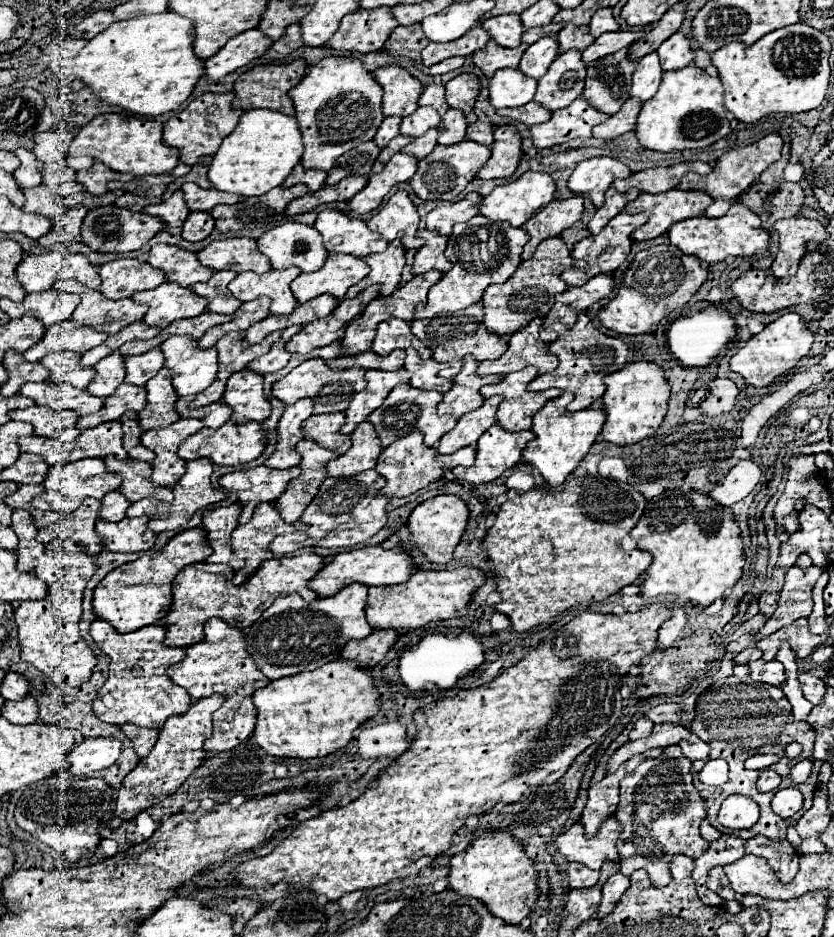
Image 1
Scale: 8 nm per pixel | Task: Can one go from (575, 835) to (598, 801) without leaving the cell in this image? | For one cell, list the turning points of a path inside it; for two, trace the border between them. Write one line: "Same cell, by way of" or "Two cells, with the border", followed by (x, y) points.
Two cells, with the border (580, 820), (585, 828), (585, 835), (593, 838), (597, 834), (601, 823), (606, 819), (606, 816), (615, 814)

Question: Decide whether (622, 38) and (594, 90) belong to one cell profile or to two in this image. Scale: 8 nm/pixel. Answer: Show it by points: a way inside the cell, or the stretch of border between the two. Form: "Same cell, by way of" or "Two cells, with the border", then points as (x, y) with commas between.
Two cells, with the border (586, 64), (592, 63), (593, 61), (599, 60), (600, 58), (605, 58), (606, 56), (612, 55), (613, 53), (620, 51), (621, 49), (628, 48)

